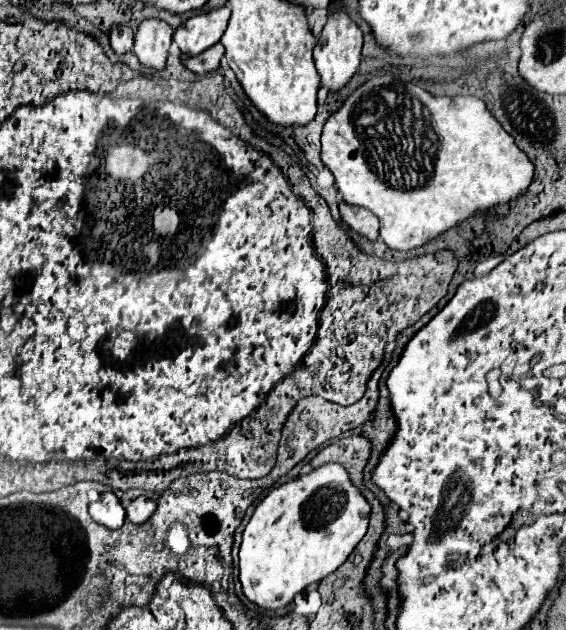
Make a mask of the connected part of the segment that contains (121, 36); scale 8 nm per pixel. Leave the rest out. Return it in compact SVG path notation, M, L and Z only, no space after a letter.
M114 28L114 32L110 34L110 44L112 50L120 56L120 54L128 54L132 50L132 42L134 40L134 32L128 28Z

